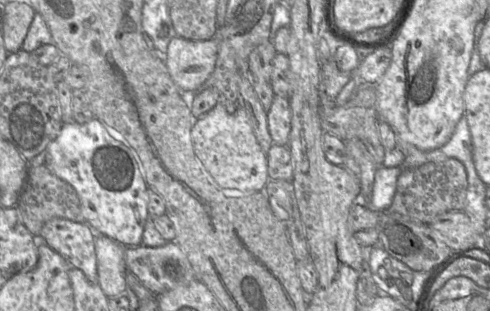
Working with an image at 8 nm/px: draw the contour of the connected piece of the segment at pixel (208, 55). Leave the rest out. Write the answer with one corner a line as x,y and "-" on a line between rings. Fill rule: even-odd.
175,36
168,44
165,63
176,86
185,95
192,95
214,71
217,56
215,39
195,41

